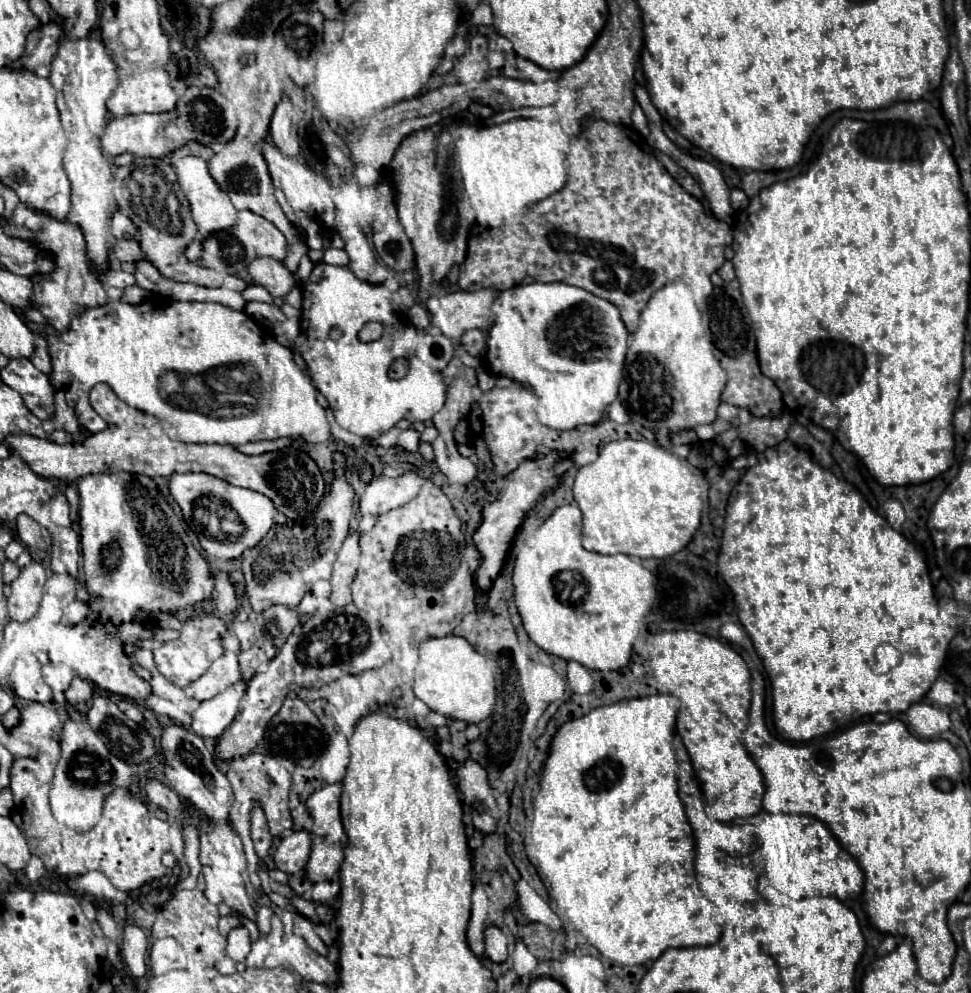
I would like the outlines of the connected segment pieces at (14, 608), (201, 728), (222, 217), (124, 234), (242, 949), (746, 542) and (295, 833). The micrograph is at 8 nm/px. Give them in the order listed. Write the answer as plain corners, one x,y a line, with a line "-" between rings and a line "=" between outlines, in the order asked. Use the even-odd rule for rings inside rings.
32,562
30,566
20,570
20,576
10,584
12,594
8,596
8,616
16,622
30,620
40,606
42,592
46,582
46,570
=
246,682
228,686
218,696
202,702
192,714
192,730
204,738
216,738
238,716
240,700
246,692
=
184,156
184,158
172,158
172,166
176,170
178,176
178,186
182,188
186,200
190,202
190,210
192,210
192,218
198,224
202,234
210,234
214,230
222,230
222,228
230,228
236,220
236,208
232,206
230,198
226,196
226,192
218,186
218,182
210,176
208,172
208,162
200,156
=
118,210
118,212
112,216
110,232
112,232
112,236
114,236
116,240
122,240
122,238
134,238
136,226
132,224
132,220
130,220
122,210
=
238,924
236,928
230,930
228,934
228,942
226,942
226,954
234,960
234,962
244,962
248,952
250,952
252,940
250,940
250,932
244,924
=
778,448
778,456
770,460
760,460
756,466
748,468
742,480
736,484
736,498
730,504
728,516
736,522
734,538
730,544
726,544
718,556
718,568
730,586
730,590
736,596
738,604
738,616
742,626
746,628
758,656
762,658
762,664
770,676
772,682
772,696
774,696
774,724
776,730
790,742
806,742
816,736
828,734
834,728
848,726
852,722
858,722
860,716
870,716
876,712
904,712
910,708
910,704
922,702
928,694
930,686
940,675
940,670
946,662
948,642
954,636
954,630
950,626
934,626
932,620
938,614
938,602
936,602
935,586
930,578
930,570
927,564
926,553
912,540
906,540
902,534
898,534
880,514
872,510
872,506
866,502
866,498
854,488
844,488
844,484
834,476
828,474
822,466
818,466
806,452
802,460
802,452
790,454
782,448
-
880,644
892,644
900,652
900,664
892,668
886,674
874,674
870,666
874,664
874,648
=
292,830
290,836
286,836
278,844
278,848
274,852
274,862
280,870
284,870
288,874
296,874
296,872
304,870
310,850
312,850
310,834
304,830

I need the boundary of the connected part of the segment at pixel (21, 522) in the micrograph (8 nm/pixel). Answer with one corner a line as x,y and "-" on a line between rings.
22,514
16,520
18,524
18,538
24,542
30,550
50,550
52,538
46,528
42,528
38,522
34,522
30,516

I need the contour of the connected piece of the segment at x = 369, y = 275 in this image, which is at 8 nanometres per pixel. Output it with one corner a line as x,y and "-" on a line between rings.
356,232
354,240
350,240
346,244
346,250
350,254
350,270
360,278
360,280
366,280
366,282
382,282
386,280
388,276
388,270
378,264
376,260
376,254
368,242
368,238
362,234
362,232

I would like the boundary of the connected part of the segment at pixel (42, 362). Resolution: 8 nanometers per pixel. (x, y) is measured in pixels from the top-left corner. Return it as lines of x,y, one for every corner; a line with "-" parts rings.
36,348
34,356
32,356
32,362
34,362
34,366
36,366
42,374
50,374
50,372
52,372
50,356
46,354
46,350
44,350
44,348

